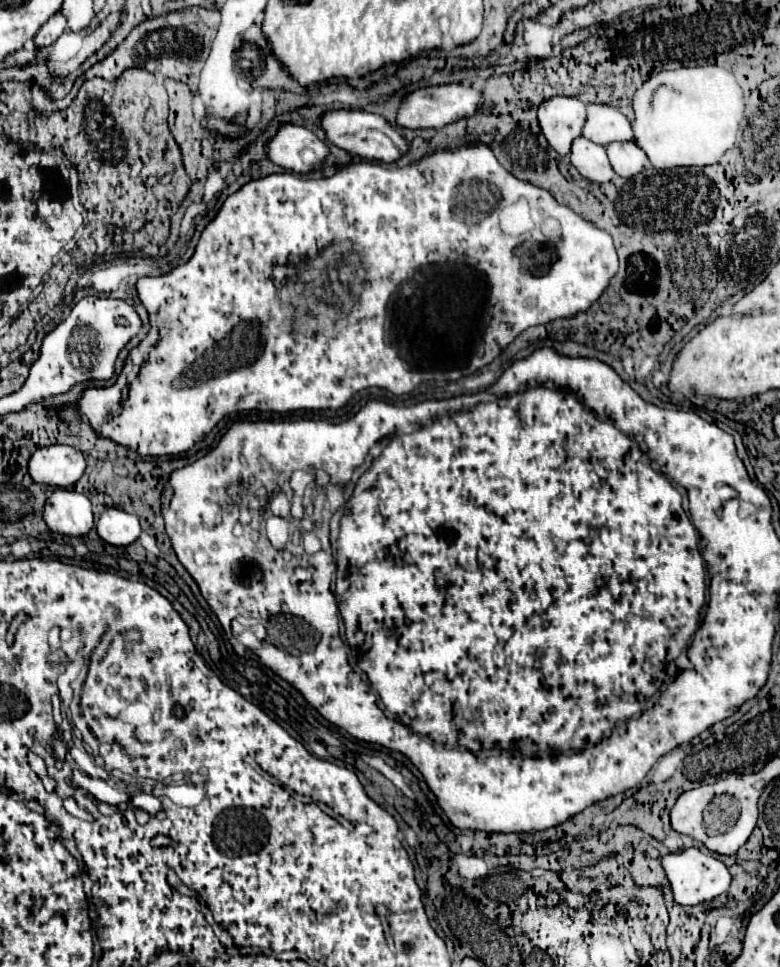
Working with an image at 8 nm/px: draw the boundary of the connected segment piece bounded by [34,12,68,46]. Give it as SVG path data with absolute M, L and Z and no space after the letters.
M56 12L56 16L52 16L42 28L40 32L34 36L34 44L36 46L50 46L52 42L56 42L56 38L66 30L68 22L64 20L62 12Z

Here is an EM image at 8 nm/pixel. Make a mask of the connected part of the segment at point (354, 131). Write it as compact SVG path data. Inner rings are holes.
M334 110L334 112L324 112L320 116L320 122L322 122L322 130L326 132L328 140L334 146L354 156L362 156L368 160L380 160L380 162L394 162L408 150L408 142L394 130L392 124L388 124L378 114L368 114L362 110Z

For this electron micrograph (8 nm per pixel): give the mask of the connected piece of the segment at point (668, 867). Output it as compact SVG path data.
M684 848L680 852L662 856L662 868L672 886L674 900L682 906L686 906L686 904L694 906L694 904L700 904L706 900L714 900L716 896L724 894L730 886L728 868L718 858L714 858L712 854L704 854L698 848Z

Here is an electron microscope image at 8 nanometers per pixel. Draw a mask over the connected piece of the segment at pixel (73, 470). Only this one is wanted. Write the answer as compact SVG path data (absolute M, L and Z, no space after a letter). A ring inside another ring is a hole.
M62 444L38 448L28 462L28 474L34 482L58 488L70 488L74 482L78 482L84 468L84 454Z

